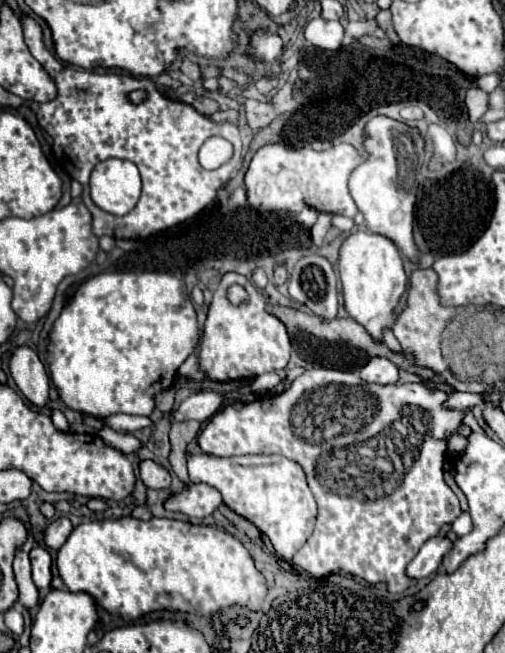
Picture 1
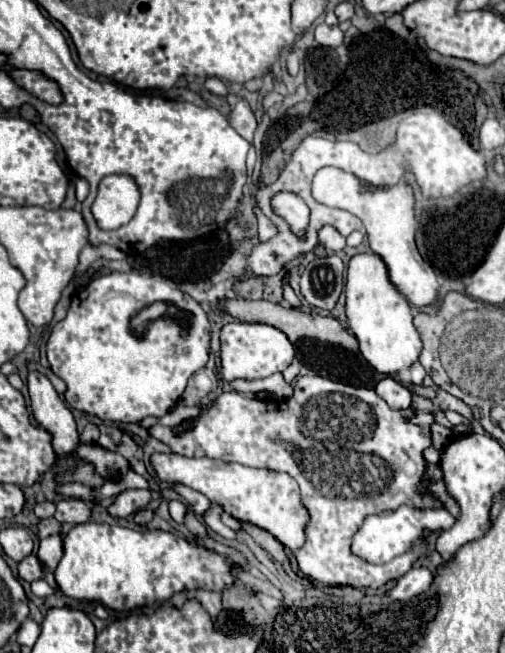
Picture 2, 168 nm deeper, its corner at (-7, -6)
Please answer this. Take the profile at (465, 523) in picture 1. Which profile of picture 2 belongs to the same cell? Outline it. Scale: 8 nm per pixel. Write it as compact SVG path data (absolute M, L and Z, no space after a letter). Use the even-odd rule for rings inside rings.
M403 504L397 510L387 510L383 514L367 516L359 532L355 532L355 536L351 538L351 552L355 552L355 556L371 564L385 564L395 556L409 552L415 546L415 542L423 538L425 530L439 532L439 530L451 528L453 524L455 524L455 518L445 508L411 508Z

